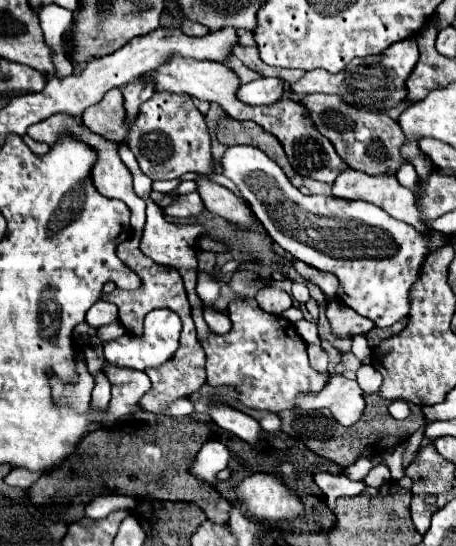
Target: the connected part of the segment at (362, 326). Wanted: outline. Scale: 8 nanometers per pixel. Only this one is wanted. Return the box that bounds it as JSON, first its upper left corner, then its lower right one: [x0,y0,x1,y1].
[327,298,375,336]

